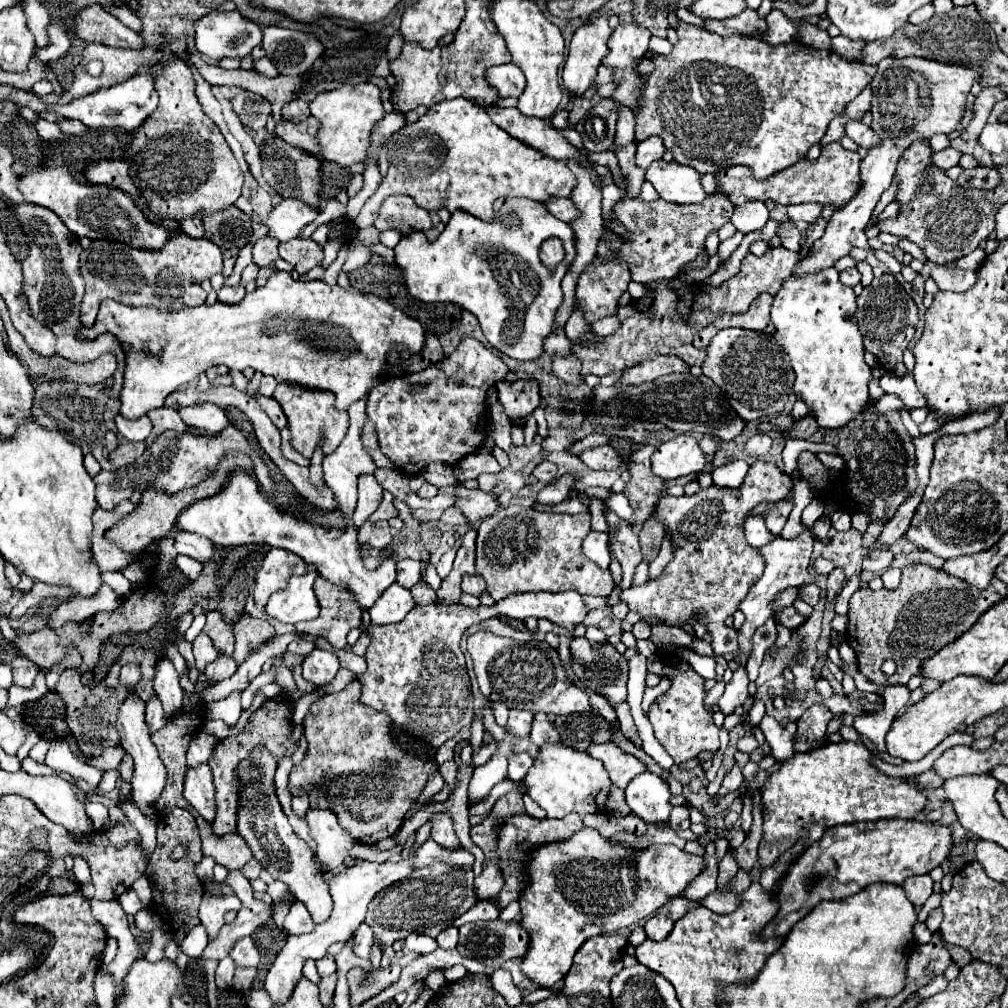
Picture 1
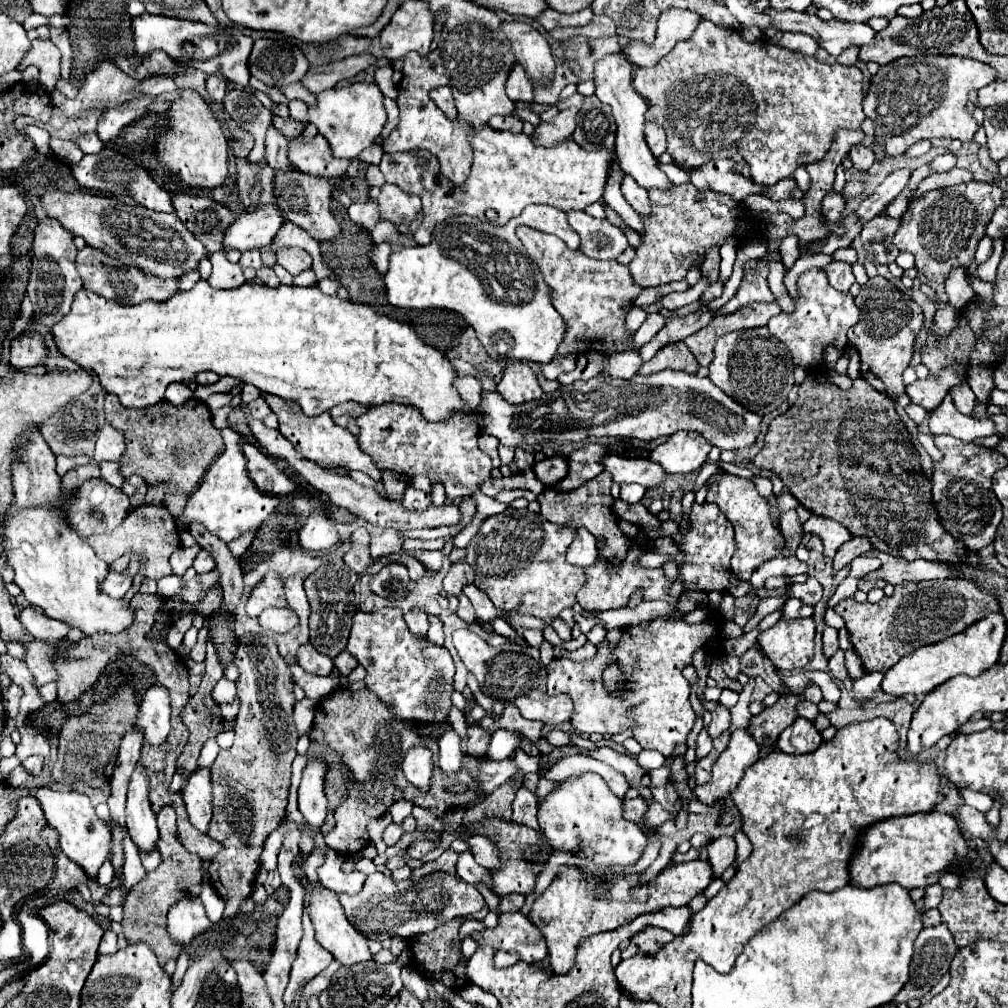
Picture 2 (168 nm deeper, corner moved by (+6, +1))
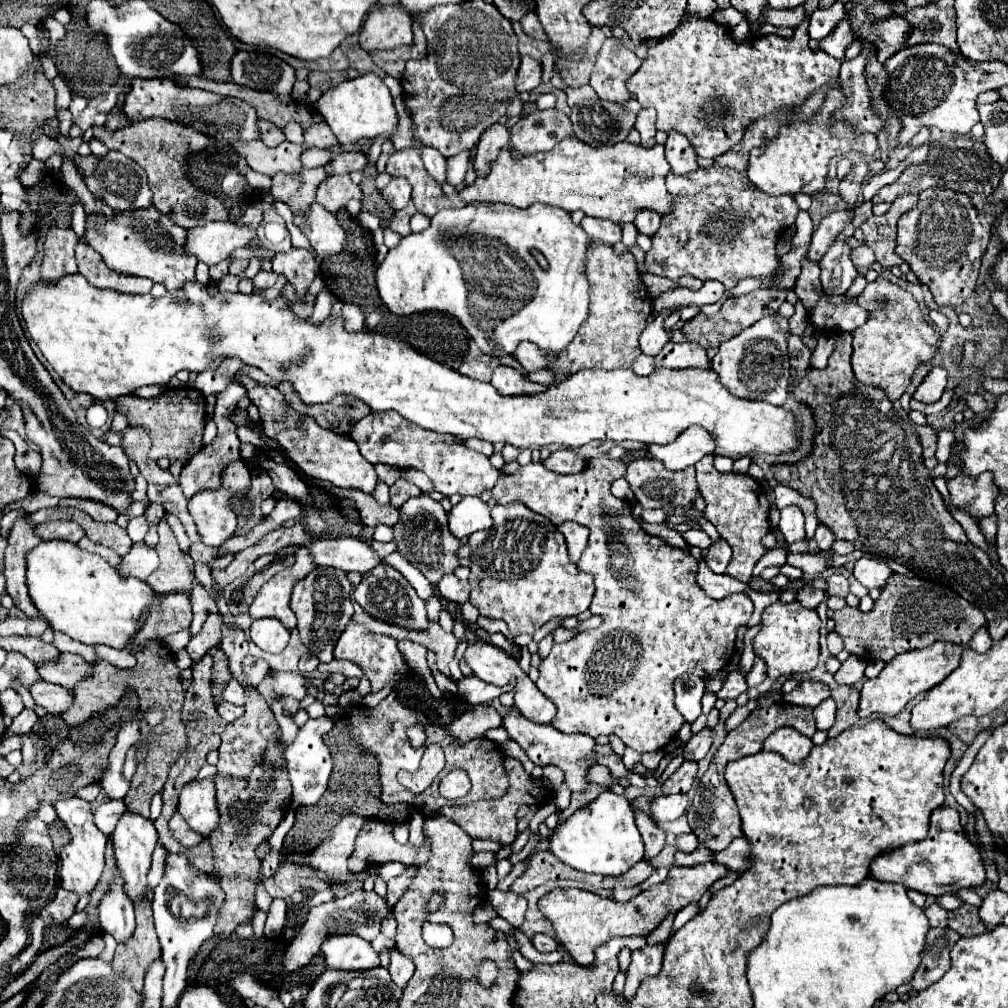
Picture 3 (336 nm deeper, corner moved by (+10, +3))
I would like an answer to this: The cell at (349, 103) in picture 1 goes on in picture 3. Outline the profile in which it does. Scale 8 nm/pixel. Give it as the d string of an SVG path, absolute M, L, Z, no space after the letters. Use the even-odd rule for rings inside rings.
M372 72L330 88L320 96L320 100L314 106L324 116L340 144L352 144L360 138L376 138L380 134L388 134L398 124L398 114L390 90L386 88L384 80Z

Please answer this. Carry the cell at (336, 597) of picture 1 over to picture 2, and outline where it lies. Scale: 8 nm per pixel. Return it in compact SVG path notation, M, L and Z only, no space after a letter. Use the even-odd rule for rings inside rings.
M334 556L328 560L328 564L322 564L316 572L312 572L304 582L306 596L312 606L310 624L308 624L310 626L310 644L318 652L322 652L330 658L336 658L346 648L352 618L356 614L356 598L354 598L352 588L358 578L360 578L360 574L356 570L348 568L340 556Z

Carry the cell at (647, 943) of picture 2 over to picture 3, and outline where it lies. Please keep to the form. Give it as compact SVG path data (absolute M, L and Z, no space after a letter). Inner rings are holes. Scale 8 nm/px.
M662 944L644 946L644 948L632 952L632 962L626 972L626 990L624 990L628 1000L634 998L638 986L646 978L652 978L654 974L658 974L662 970L662 952L664 952Z

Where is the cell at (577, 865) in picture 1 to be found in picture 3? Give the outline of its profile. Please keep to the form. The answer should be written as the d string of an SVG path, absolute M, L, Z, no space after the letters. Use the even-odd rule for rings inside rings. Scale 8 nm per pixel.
M716 862L698 864L692 868L676 866L668 872L668 878L664 882L648 888L646 892L634 896L632 900L628 900L624 904L618 904L610 898L596 896L592 892L576 890L576 888L570 888L570 890L556 888L550 894L546 894L538 902L538 906L546 914L546 918L552 922L570 960L574 960L576 964L582 964L582 966L590 966L590 962L594 962L594 950L598 946L606 944L608 940L612 940L616 936L648 936L652 930L658 928L658 924L668 914L676 914L684 906L698 902L702 898L702 894L716 880L720 880L728 874L730 874L730 868L716 864Z

